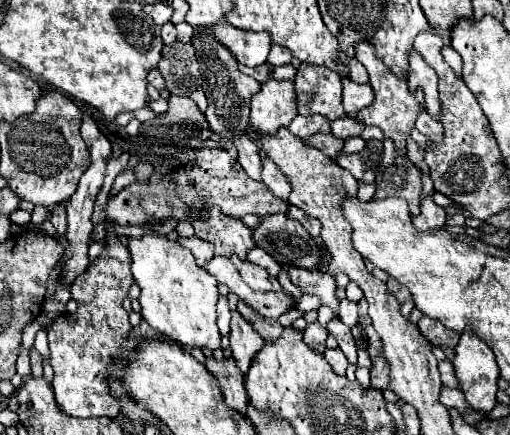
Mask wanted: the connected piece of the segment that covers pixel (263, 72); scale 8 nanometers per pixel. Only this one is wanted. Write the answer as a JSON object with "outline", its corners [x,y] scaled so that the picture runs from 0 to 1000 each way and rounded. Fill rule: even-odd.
{"outline":[[[516,145],[512,154],[500,154],[500,159],[480,154],[480,149],[469,149],[469,163],[480,168],[480,172],[492,172],[492,177],[504,182],[508,191],[520,191],[520,186],[527,182],[527,149],[524,149],[524,145]]]}

